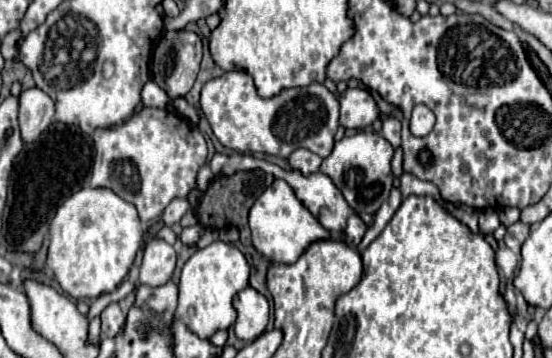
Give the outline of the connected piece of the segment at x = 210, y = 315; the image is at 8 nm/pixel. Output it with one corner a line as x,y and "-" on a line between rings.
213,241
185,263
179,281
179,305
175,317
183,319
197,337
209,339
215,331
229,329
235,323
233,295
249,285
249,265
235,245

